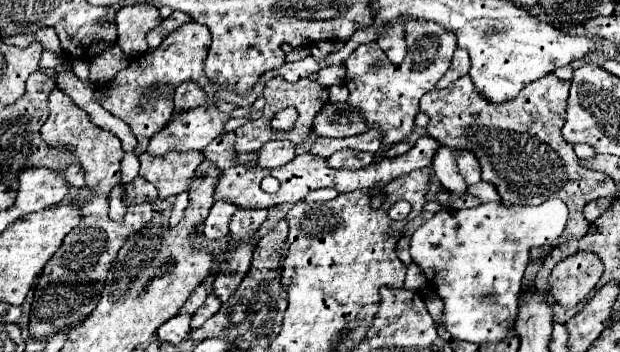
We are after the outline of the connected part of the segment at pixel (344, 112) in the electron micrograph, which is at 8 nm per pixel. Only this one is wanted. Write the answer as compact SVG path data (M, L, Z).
M326 104L314 118L314 132L318 136L346 138L366 132L368 126L364 118L348 104Z

